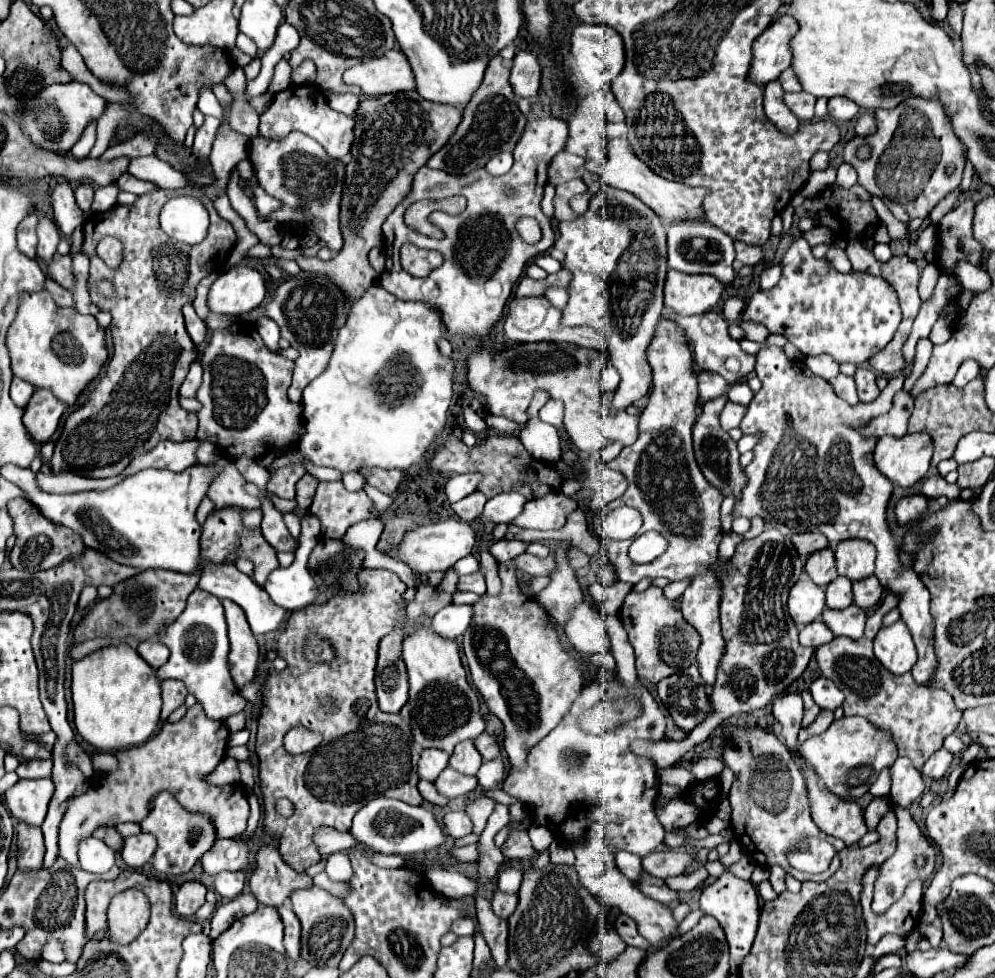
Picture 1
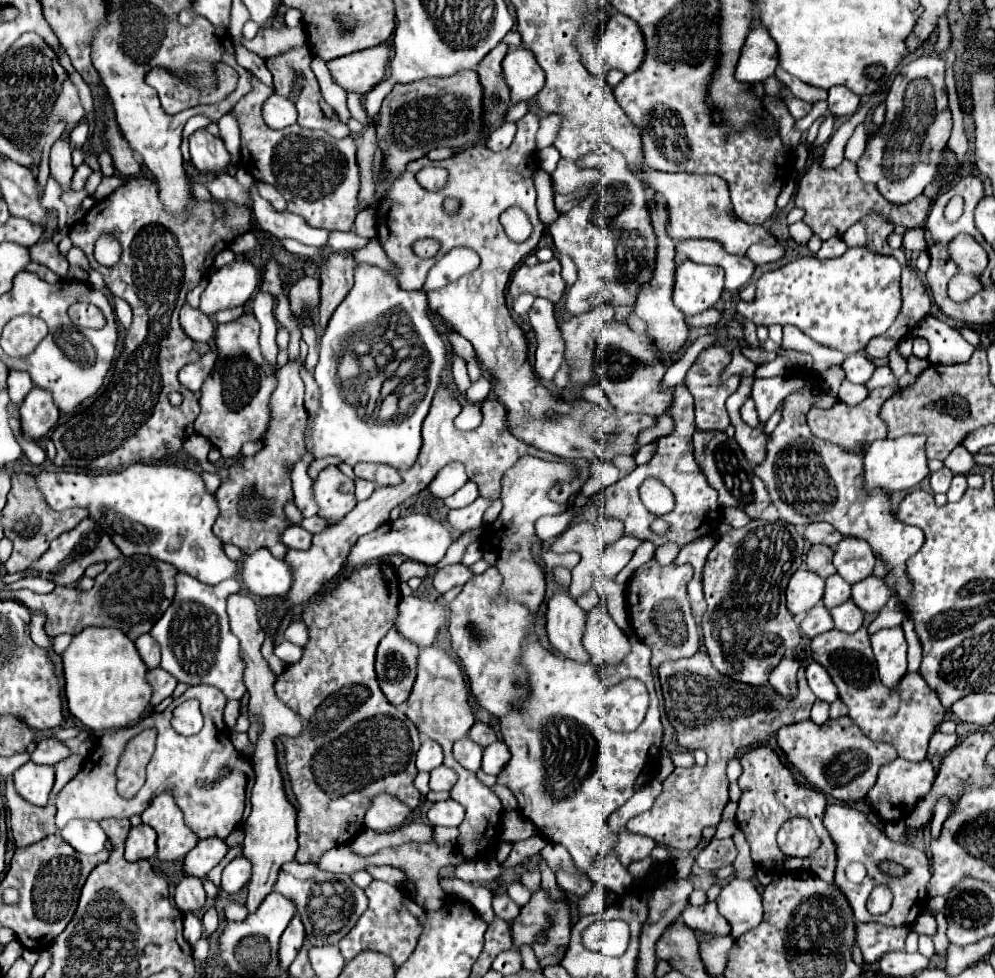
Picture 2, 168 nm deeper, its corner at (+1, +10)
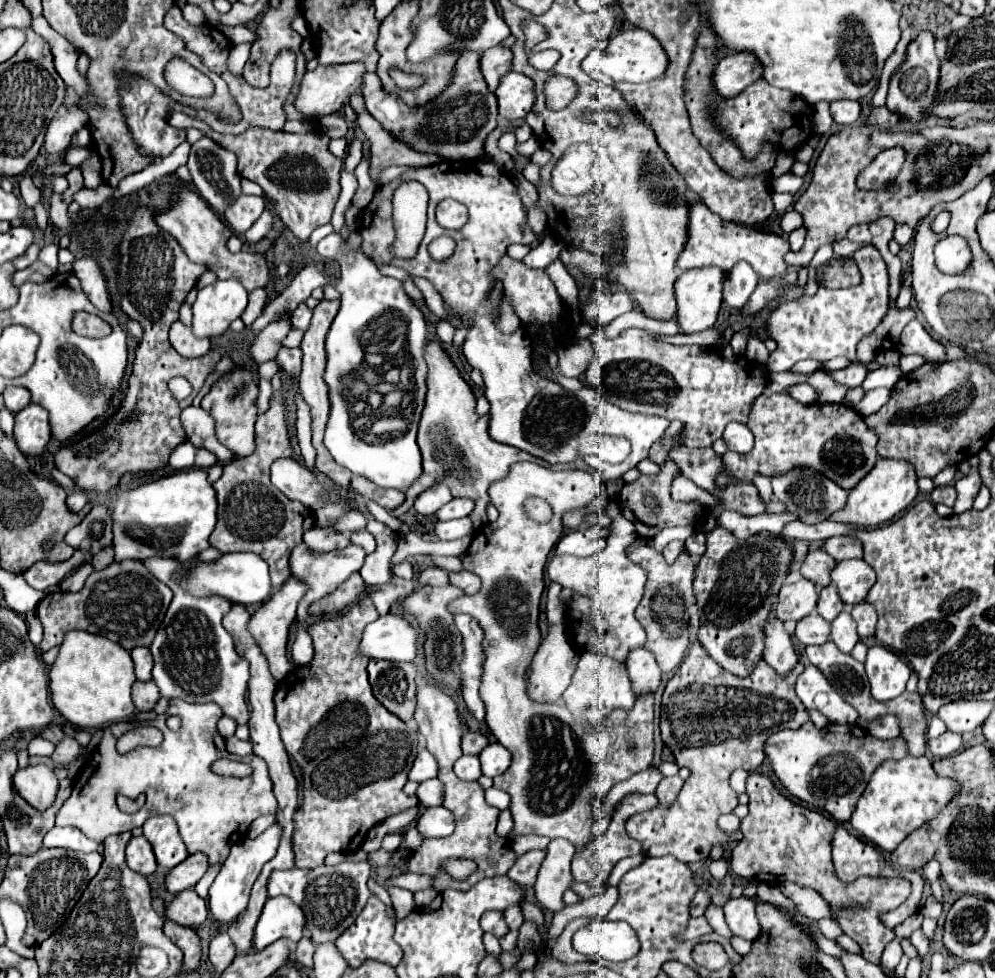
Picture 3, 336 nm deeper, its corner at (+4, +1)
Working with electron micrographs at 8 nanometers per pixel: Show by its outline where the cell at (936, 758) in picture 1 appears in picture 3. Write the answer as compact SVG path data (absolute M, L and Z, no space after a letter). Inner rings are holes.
M945 732L943 736L939 736L935 740L929 738L927 746L929 746L929 752L935 758L947 758L947 756L953 756L955 752L959 752L959 748L961 748L961 736L955 734L955 732Z

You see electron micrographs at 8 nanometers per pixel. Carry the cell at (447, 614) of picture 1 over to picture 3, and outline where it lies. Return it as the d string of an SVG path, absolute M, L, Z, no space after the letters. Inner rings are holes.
M385 614L367 624L359 644L361 654L369 658L415 662L419 630L401 614Z

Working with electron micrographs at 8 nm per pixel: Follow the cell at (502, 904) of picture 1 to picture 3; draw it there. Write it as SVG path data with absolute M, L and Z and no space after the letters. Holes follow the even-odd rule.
M491 910L491 912L485 912L481 916L481 928L485 932L491 932L495 934L497 938L503 938L507 932L509 932L509 926L503 918L503 912L497 912L497 910Z

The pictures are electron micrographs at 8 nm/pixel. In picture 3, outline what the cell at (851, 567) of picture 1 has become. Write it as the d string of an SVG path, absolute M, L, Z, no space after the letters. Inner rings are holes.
M863 558L843 560L833 568L831 582L835 584L841 600L853 606L865 600L869 588L875 582L875 570L871 570Z

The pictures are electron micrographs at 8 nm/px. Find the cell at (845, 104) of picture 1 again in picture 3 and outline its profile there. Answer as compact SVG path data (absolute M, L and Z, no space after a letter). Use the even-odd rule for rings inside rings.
M837 100L837 102L831 102L831 116L837 124L853 124L857 118L859 118L859 102L855 100Z

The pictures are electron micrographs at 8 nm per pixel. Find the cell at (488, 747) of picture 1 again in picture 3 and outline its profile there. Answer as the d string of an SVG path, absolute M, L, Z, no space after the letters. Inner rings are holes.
M467 730L463 734L463 754L479 754L487 744L489 744L489 740L481 732Z

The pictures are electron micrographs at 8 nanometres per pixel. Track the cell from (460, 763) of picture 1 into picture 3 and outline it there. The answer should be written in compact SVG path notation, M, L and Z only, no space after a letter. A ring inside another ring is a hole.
M461 756L453 768L461 780L479 780L481 776L481 766L477 756Z

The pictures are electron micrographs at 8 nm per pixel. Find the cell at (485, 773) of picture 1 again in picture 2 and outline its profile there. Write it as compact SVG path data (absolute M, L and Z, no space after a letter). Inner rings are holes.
M496 741L496 743L488 745L488 747L484 747L482 769L484 769L486 773L490 773L490 775L498 775L498 773L506 767L506 763L510 761L510 757L512 757L512 755L510 755L506 743L504 743L504 741Z

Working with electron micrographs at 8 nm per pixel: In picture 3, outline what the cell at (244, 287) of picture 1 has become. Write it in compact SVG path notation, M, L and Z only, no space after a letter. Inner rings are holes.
M217 280L199 290L193 302L193 332L199 338L223 334L243 314L247 290L237 280Z

